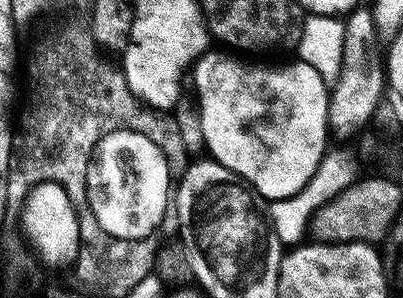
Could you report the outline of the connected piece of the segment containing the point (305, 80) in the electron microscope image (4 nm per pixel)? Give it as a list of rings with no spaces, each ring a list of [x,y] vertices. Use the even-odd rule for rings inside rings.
[[[208,51],[199,57],[193,68],[195,88],[199,91],[197,107],[206,151],[218,164],[256,188],[264,200],[270,202],[289,198],[301,191],[309,178],[313,178],[328,151],[329,85],[323,81],[321,74],[317,74],[317,70],[313,70],[313,66],[302,62],[287,64],[284,68],[262,68],[259,64],[246,64],[238,60],[243,59],[238,55],[223,52]]]

